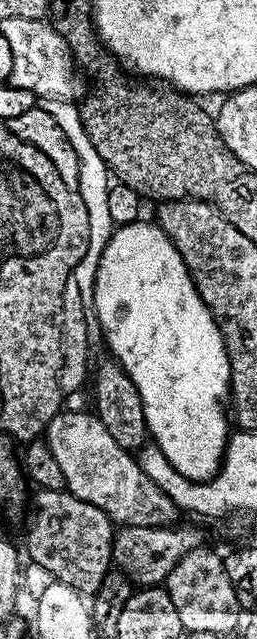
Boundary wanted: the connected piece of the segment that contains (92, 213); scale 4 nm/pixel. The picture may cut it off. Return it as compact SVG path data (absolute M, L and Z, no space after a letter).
M50 97L40 98L39 107L59 123L63 135L71 139L71 147L75 147L75 155L79 155L79 183L76 191L83 199L83 207L87 207L87 251L83 251L83 259L75 263L73 278L79 286L79 295L83 295L83 307L89 311L93 308L93 288L95 287L95 275L99 271L99 259L111 239L115 224L111 219L110 208L107 204L108 191L111 186L111 174L109 168L99 159L99 151L87 139L87 131L83 131L80 108L72 101L56 101Z

